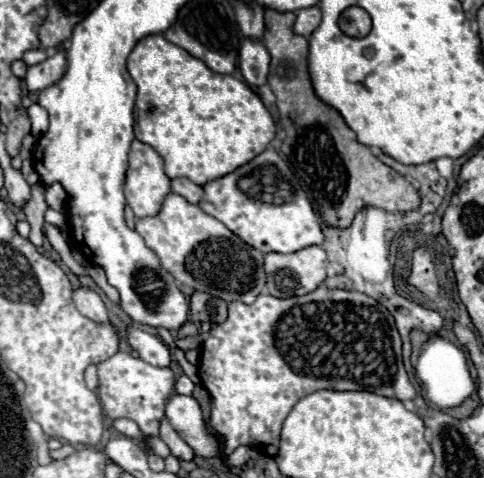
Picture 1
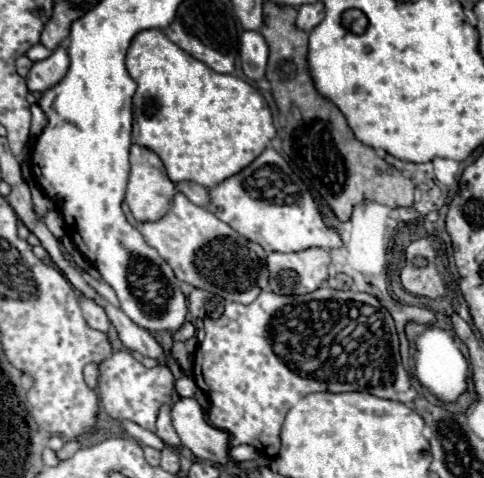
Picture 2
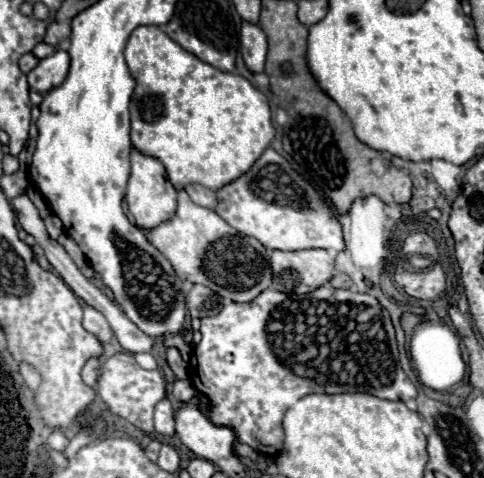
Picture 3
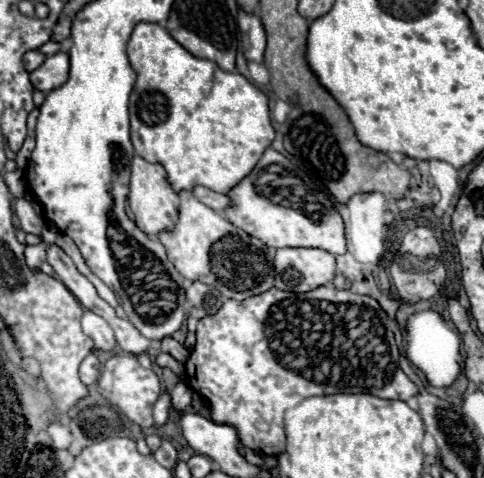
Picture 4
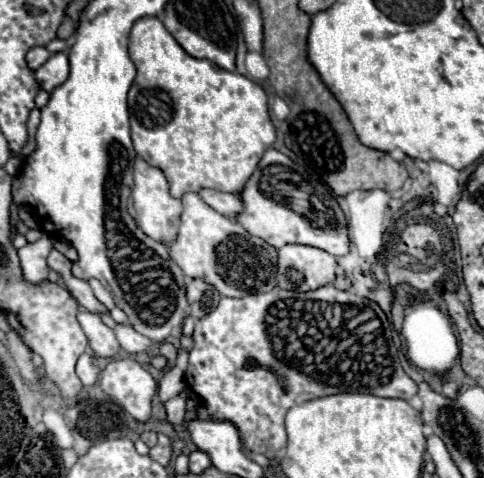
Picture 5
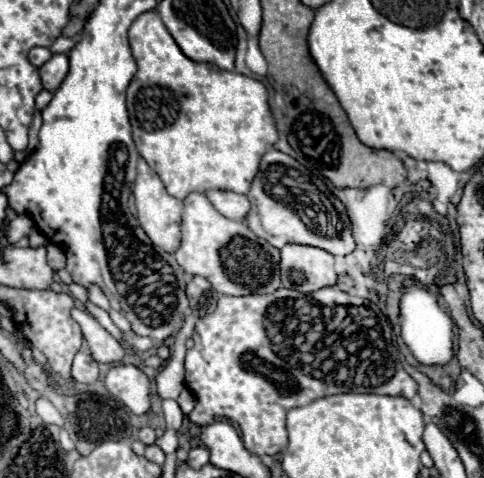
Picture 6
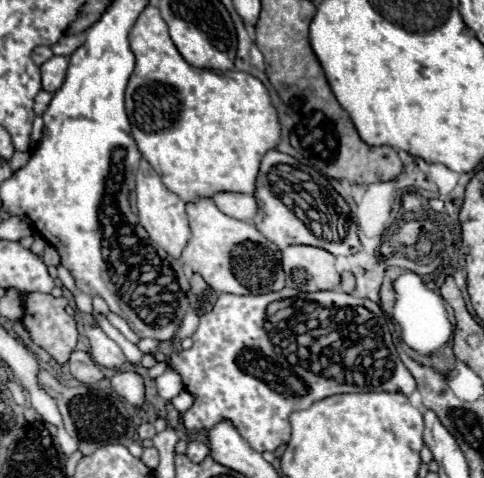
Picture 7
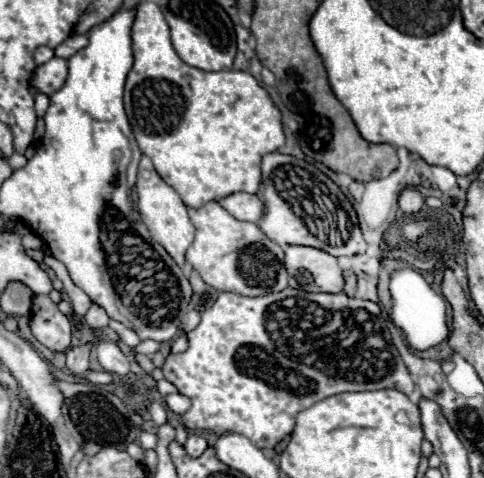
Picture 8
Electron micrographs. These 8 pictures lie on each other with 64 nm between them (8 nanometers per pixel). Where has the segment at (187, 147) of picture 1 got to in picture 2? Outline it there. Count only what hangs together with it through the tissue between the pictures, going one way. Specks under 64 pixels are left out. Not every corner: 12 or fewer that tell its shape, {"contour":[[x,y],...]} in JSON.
{"contour":[[132,40],[132,142],[212,188],[276,136],[254,86]]}

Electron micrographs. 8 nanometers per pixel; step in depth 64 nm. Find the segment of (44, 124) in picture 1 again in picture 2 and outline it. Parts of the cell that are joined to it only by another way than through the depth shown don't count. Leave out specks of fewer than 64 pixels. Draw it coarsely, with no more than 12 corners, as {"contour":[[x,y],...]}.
{"contour":[[32,104],[30,136],[40,136],[48,118],[38,104]]}

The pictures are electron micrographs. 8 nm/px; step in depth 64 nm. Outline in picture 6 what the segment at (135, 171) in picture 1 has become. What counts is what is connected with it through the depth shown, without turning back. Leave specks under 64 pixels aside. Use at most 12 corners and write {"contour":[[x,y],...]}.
{"contour":[[140,158],[136,218],[148,238],[174,252],[182,200]]}

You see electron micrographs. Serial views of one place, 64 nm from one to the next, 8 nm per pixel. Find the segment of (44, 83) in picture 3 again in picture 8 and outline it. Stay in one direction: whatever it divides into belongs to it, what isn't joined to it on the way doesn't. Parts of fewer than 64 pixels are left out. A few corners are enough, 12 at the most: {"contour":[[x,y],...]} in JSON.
{"contour":[[54,56],[36,66],[32,86],[52,96],[68,76],[68,62]]}

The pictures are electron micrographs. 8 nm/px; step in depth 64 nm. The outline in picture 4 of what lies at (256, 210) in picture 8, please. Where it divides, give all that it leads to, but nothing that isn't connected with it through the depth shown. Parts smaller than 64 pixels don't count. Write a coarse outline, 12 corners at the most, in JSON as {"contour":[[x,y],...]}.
{"contour":[[196,186],[192,194],[208,208],[222,212],[230,204],[228,196]]}

